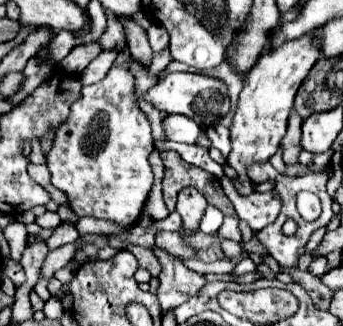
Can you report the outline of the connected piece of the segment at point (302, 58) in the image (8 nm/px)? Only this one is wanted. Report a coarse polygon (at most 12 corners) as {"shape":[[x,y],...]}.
{"shape":[[317,31],[269,47],[247,71],[227,163],[279,149],[295,93],[321,57]]}

